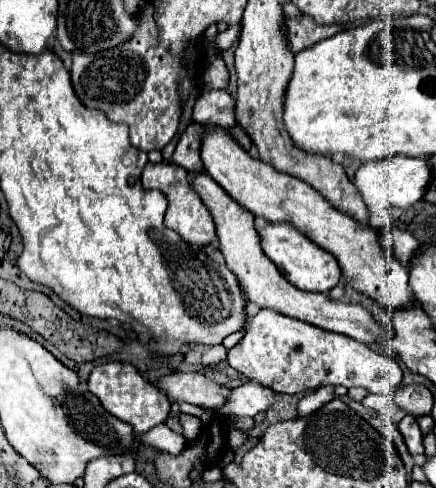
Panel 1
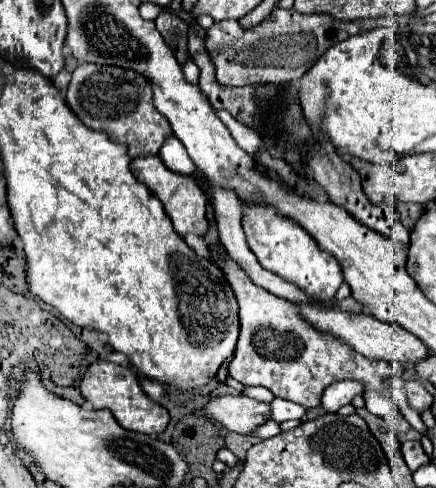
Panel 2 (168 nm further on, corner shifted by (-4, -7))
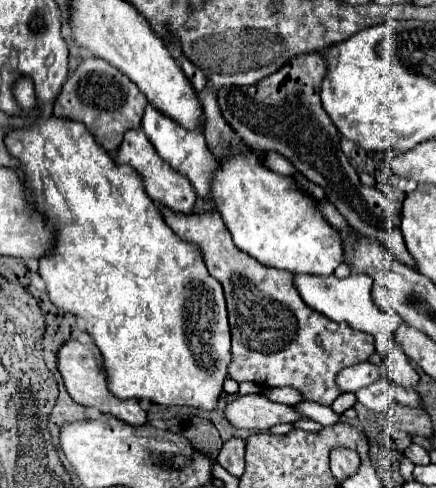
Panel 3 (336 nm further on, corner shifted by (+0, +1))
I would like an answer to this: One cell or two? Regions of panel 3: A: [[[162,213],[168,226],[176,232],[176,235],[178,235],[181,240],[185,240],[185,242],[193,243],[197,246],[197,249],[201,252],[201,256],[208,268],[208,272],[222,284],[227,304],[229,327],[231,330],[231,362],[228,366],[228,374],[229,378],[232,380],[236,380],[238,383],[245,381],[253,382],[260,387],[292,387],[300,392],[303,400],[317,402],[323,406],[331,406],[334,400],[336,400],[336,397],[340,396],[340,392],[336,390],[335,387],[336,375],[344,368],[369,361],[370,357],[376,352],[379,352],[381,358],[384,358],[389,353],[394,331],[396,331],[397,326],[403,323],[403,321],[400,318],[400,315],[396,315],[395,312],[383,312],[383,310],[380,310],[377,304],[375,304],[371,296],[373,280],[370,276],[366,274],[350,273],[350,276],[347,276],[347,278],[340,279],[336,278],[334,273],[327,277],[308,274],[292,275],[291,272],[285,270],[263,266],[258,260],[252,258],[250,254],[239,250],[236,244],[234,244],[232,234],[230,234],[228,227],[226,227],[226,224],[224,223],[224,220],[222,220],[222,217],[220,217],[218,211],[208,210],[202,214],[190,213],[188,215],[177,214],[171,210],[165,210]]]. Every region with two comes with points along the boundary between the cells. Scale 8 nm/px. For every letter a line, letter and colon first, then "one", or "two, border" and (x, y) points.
A: two, border (293, 275), (292, 283), (305, 303), (335, 321), (367, 332), (374, 339), (377, 351)

